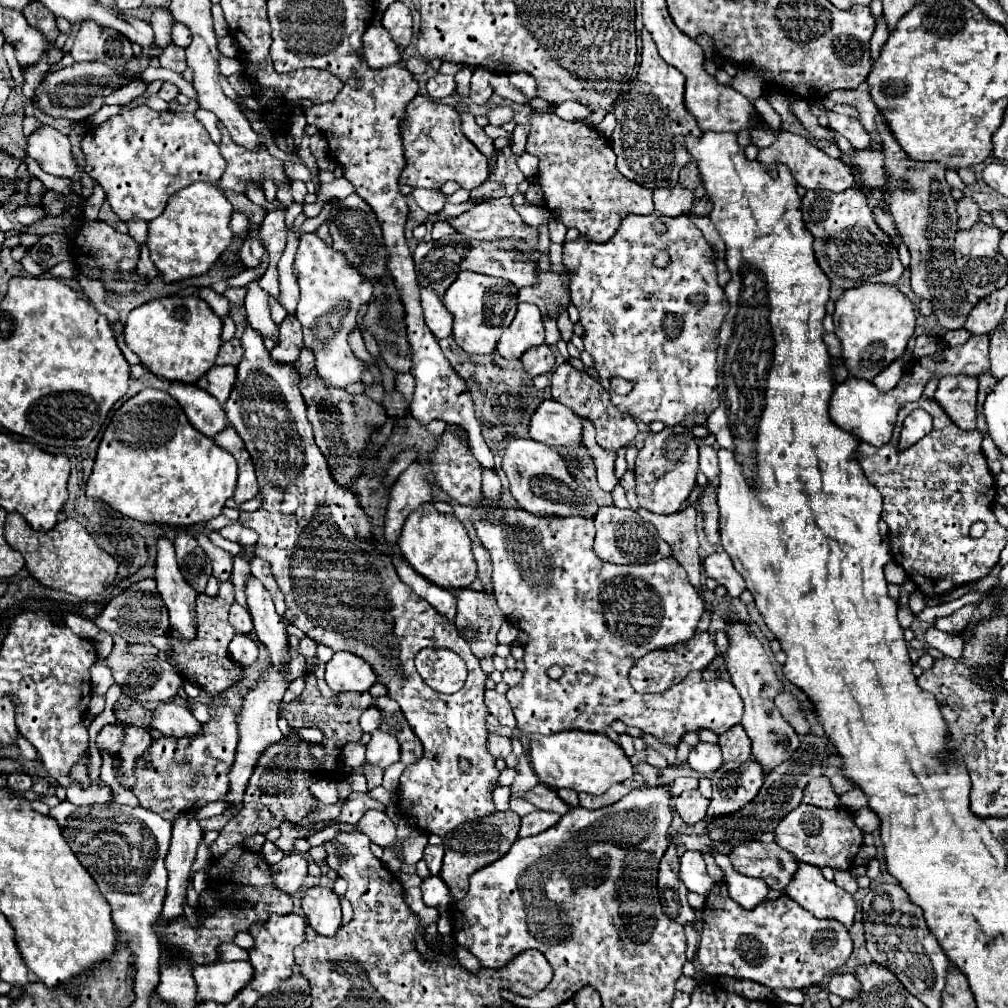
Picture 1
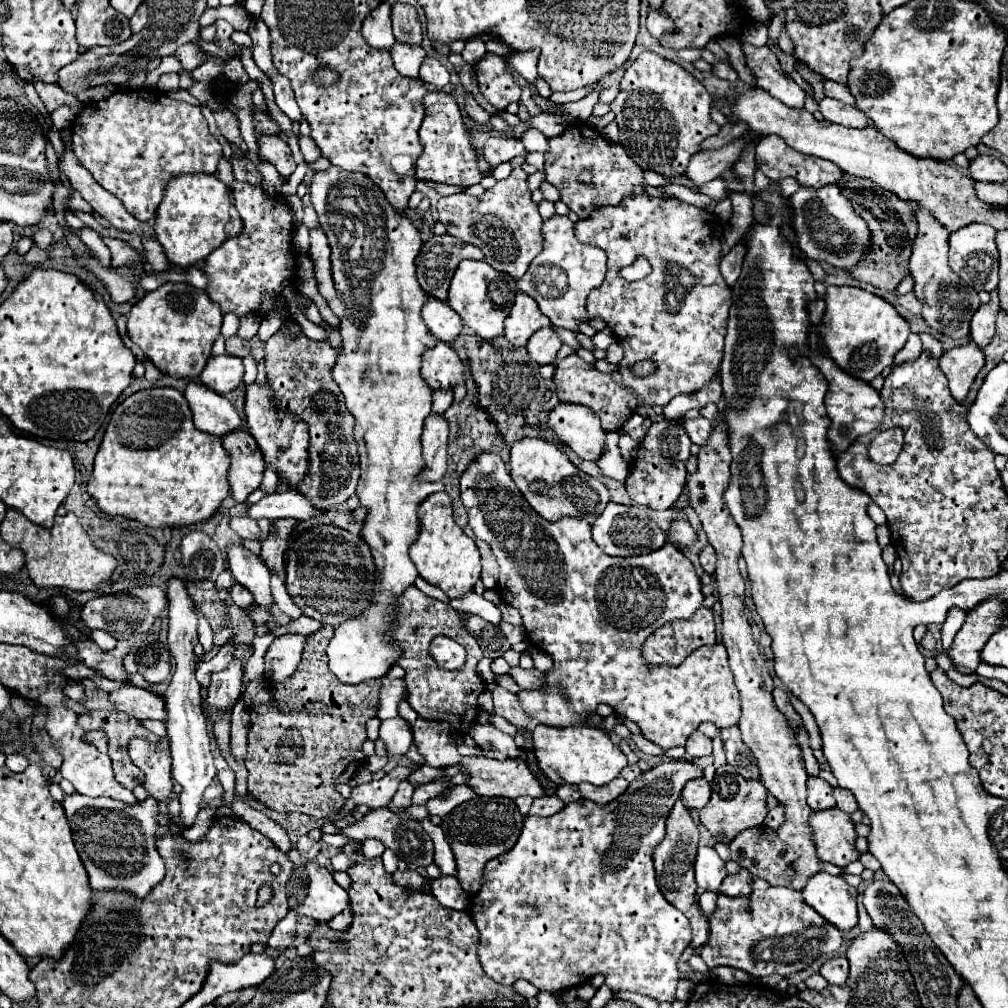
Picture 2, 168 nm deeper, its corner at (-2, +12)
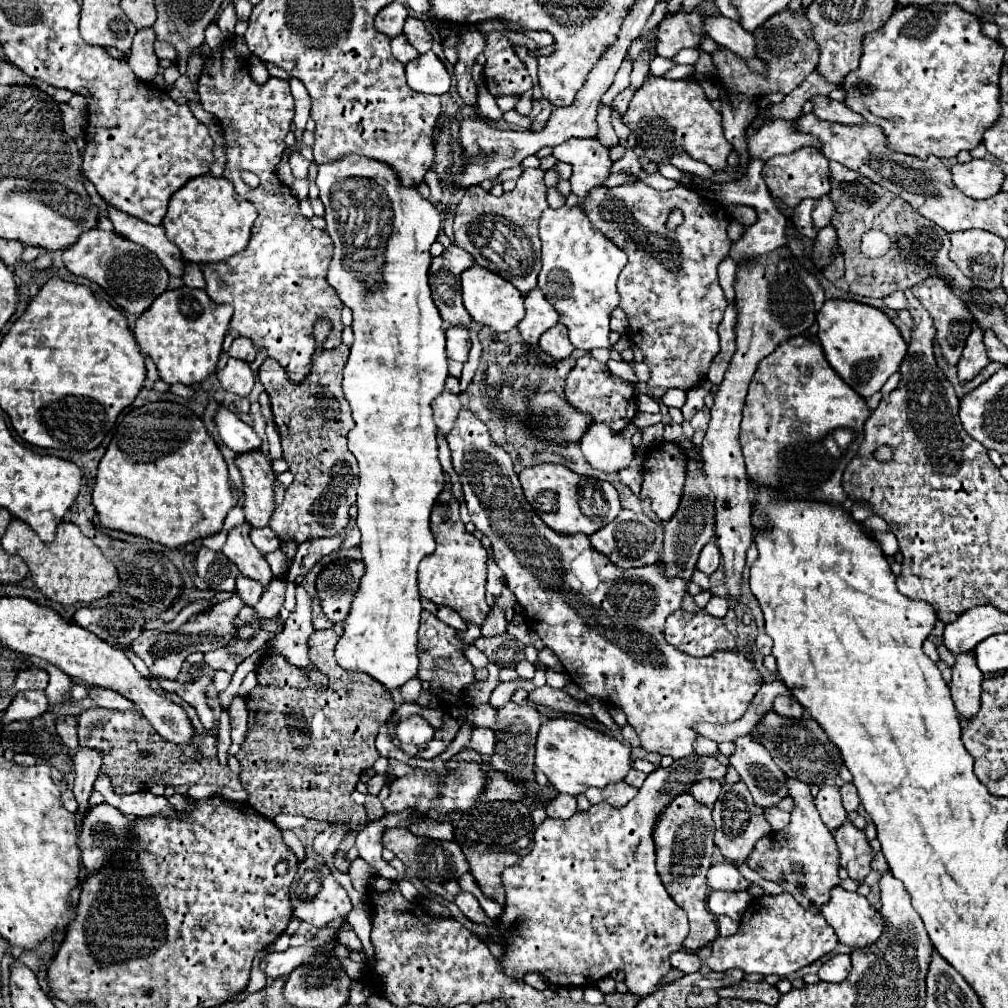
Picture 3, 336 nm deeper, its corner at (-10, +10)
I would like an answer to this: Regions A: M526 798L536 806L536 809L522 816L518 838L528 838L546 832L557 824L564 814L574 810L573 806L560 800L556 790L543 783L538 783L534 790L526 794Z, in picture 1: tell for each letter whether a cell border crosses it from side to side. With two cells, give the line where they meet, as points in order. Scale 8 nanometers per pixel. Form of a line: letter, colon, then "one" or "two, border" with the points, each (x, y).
A: two, border (536, 809), (554, 811), (561, 816)

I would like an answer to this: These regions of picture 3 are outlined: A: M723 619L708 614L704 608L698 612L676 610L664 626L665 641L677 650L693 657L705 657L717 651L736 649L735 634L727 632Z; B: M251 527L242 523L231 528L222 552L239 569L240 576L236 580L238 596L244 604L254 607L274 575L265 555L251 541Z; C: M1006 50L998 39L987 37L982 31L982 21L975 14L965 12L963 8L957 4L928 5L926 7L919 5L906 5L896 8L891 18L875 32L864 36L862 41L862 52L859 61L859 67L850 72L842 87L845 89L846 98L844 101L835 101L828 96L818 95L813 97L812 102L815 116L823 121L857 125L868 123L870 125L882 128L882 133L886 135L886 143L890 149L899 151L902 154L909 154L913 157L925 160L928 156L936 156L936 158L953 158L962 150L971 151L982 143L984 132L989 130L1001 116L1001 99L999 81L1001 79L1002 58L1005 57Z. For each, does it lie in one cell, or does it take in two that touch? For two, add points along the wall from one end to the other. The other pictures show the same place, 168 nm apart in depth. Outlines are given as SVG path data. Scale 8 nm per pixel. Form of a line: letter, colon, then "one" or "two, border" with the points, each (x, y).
A: one
B: two, border (240, 575), (242, 574), (253, 579), (263, 589)
C: two, border (844, 100), (855, 111), (866, 122)

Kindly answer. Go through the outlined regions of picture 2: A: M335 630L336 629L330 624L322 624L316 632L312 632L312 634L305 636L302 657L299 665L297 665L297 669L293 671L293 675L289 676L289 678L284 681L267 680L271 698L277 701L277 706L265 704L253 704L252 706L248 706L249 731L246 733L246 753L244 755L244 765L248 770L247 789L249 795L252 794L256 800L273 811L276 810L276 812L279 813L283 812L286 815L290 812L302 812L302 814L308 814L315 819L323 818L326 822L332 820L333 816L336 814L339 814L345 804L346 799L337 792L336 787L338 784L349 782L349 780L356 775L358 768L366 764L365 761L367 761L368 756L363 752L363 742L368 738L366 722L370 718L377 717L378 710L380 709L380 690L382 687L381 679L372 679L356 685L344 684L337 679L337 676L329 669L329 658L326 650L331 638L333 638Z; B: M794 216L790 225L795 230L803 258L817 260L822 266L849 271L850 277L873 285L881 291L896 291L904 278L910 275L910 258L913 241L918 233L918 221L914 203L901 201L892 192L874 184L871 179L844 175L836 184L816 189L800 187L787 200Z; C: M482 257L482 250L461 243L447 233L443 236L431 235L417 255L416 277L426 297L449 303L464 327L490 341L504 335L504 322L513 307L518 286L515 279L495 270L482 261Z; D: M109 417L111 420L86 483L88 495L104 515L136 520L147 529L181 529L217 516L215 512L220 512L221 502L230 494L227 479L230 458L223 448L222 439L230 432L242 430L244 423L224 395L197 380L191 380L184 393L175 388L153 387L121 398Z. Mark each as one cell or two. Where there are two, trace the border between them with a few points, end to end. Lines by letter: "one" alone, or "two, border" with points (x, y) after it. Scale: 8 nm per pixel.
A: one
B: two, border (836, 184), (852, 209), (865, 222), (869, 232), (868, 245), (856, 264), (847, 270)
C: two, border (481, 261), (465, 259), (454, 269), (450, 282), (446, 287), (446, 300)
D: two, border (184, 393), (192, 413), (193, 423), (202, 431), (216, 435), (221, 439)

